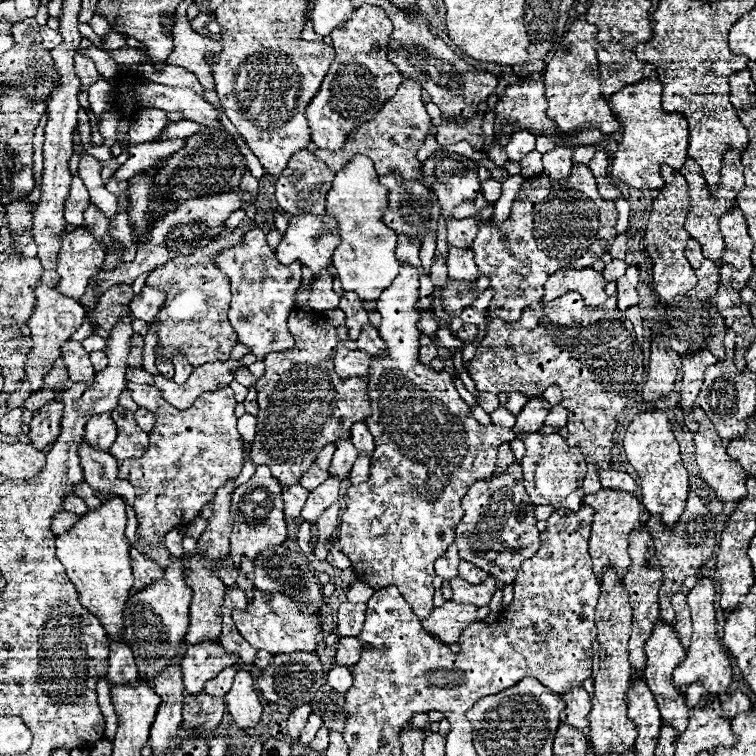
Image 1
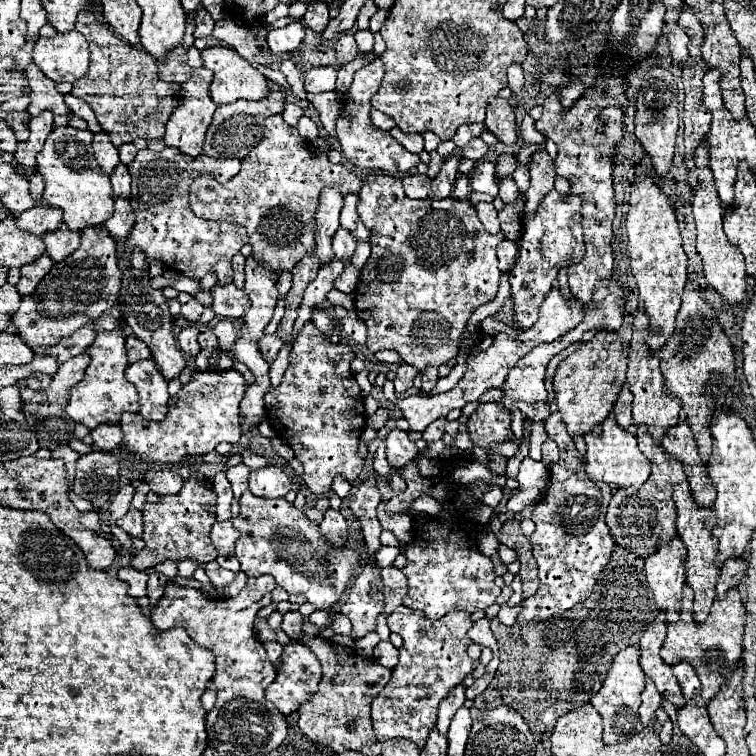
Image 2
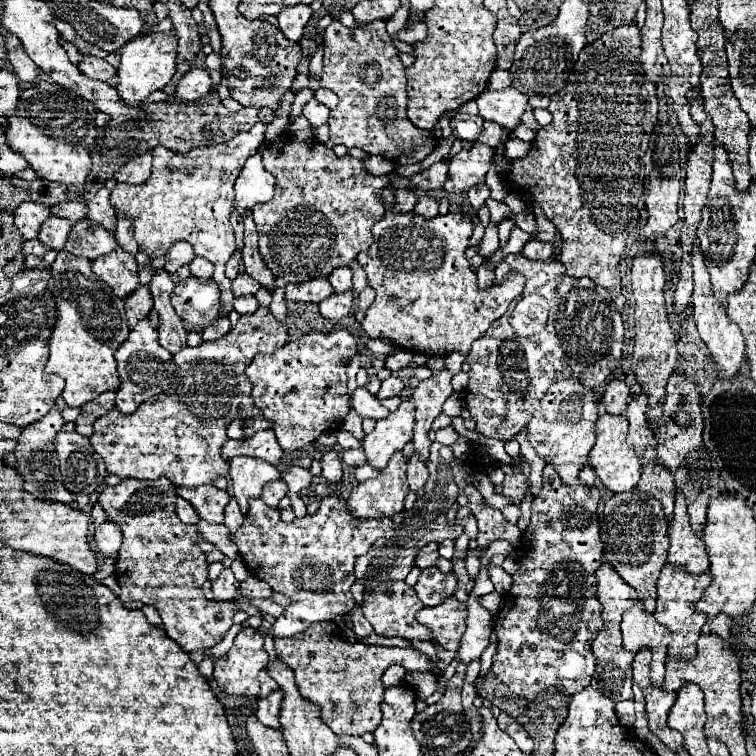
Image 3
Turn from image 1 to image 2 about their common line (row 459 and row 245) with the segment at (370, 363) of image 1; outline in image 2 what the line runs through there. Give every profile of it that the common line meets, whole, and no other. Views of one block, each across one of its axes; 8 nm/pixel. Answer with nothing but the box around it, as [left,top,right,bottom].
[354,174,502,372]

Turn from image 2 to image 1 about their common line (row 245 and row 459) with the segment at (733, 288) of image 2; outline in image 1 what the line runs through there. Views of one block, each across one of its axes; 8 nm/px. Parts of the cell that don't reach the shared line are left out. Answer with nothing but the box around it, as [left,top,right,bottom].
[694,410,748,502]

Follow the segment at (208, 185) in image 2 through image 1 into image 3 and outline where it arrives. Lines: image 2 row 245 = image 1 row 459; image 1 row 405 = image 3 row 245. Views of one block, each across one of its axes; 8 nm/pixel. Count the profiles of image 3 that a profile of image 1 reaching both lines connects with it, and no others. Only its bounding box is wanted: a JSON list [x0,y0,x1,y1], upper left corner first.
[252,136,392,284]

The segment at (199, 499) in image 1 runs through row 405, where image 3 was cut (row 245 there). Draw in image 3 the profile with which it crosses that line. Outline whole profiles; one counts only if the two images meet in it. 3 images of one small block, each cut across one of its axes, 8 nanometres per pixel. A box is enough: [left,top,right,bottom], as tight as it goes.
[110,122,268,304]

